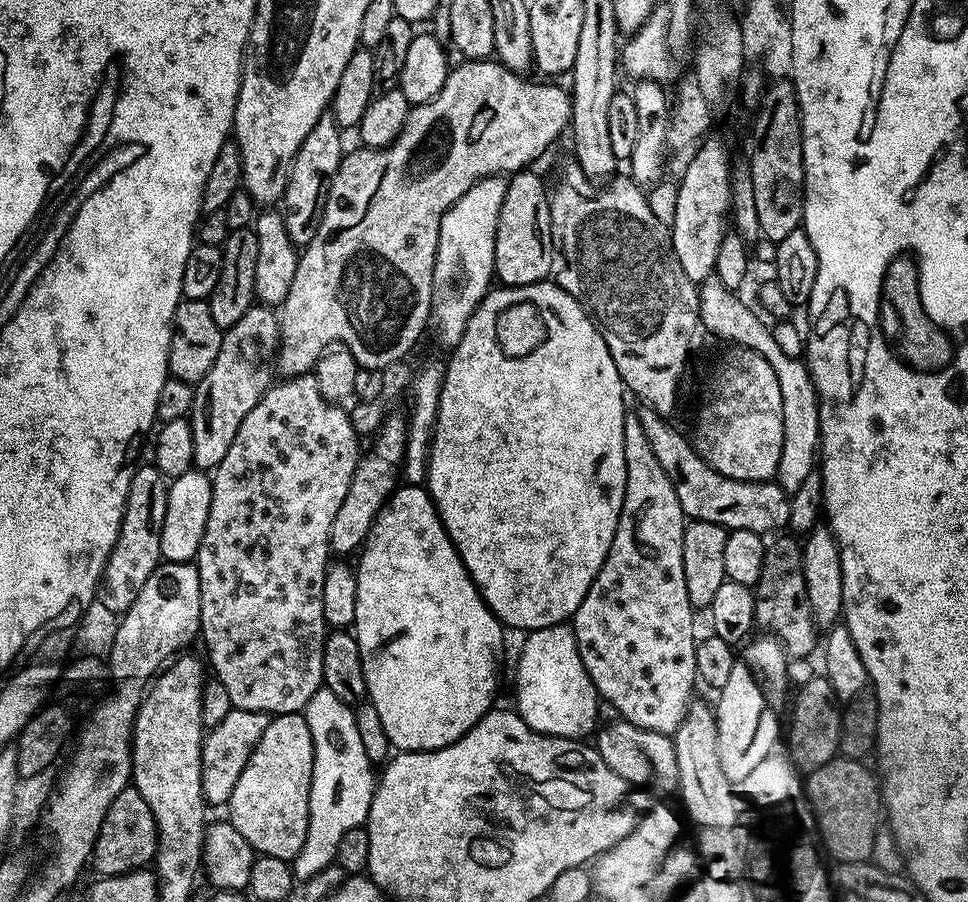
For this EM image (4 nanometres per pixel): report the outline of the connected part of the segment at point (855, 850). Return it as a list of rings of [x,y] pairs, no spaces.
[[[847,758],[827,760],[820,768],[811,769],[806,776],[806,792],[808,788],[807,807],[812,809],[816,817],[816,825],[820,831],[821,841],[829,857],[837,856],[840,862],[868,862],[872,859],[877,832],[882,828],[882,789],[877,777],[868,769],[867,763]]]

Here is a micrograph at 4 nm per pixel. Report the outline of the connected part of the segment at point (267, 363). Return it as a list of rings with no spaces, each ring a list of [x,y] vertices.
[[[253,306],[235,326],[227,329],[222,338],[222,346],[218,350],[218,358],[214,358],[214,366],[195,385],[192,394],[192,411],[190,423],[194,438],[193,465],[200,470],[215,470],[218,462],[226,458],[226,450],[230,450],[230,442],[234,442],[234,434],[238,434],[238,426],[242,426],[242,418],[254,410],[254,406],[263,398],[273,383],[274,361],[278,355],[280,343],[280,322],[277,313],[268,306]]]

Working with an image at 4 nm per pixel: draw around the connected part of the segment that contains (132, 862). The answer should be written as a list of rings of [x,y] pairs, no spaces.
[[[135,786],[123,788],[114,798],[110,810],[100,827],[96,844],[92,848],[91,863],[96,864],[101,877],[120,876],[123,872],[134,872],[153,863],[156,855],[156,824],[151,808],[138,794]]]

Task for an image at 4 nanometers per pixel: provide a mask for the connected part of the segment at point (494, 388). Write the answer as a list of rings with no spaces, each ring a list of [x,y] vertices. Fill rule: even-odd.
[[[548,278],[532,285],[496,286],[489,290],[482,298],[480,305],[474,310],[472,317],[468,319],[466,334],[462,334],[462,342],[458,342],[458,346],[451,349],[449,356],[452,357],[449,358],[448,364],[446,363],[446,367],[443,369],[444,381],[441,384],[441,396],[438,398],[436,427],[433,430],[431,448],[428,452],[426,479],[426,487],[432,495],[432,501],[440,515],[442,526],[448,537],[454,542],[454,546],[458,550],[470,578],[476,583],[476,588],[480,591],[480,597],[484,599],[488,609],[500,619],[501,624],[509,629],[525,628],[524,632],[529,634],[538,628],[548,628],[555,624],[571,621],[572,615],[578,610],[578,606],[582,606],[582,598],[586,598],[598,570],[602,570],[602,562],[606,562],[606,554],[614,542],[618,518],[622,514],[622,506],[624,505],[626,482],[628,481],[628,467],[624,457],[624,417],[626,415],[624,396],[626,397],[626,389],[622,378],[618,374],[618,366],[614,366],[614,358],[610,358],[610,350],[606,346],[602,334],[597,330],[596,323],[584,313],[584,307],[573,296],[566,294],[566,290],[562,290]]]

